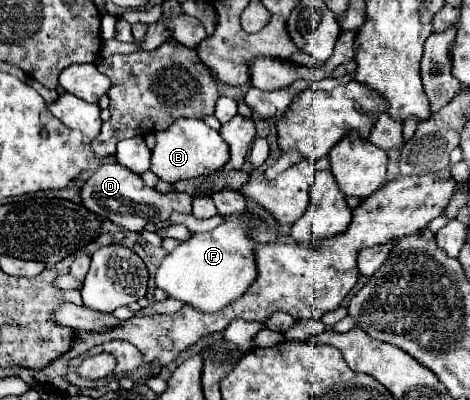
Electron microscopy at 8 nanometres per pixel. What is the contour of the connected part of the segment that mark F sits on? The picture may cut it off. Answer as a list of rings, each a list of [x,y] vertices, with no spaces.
[[[250,214],[228,216],[218,228],[194,234],[188,242],[172,250],[156,270],[156,286],[170,298],[176,298],[196,310],[216,312],[242,296],[256,278],[254,242],[246,234],[246,218]]]

